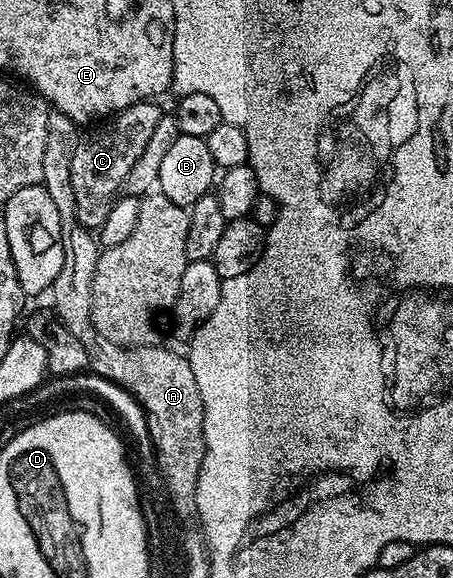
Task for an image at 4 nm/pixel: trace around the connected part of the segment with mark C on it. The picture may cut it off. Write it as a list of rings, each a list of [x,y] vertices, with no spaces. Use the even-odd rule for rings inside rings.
[[[153,100],[138,101],[123,109],[121,113],[115,114],[110,120],[107,120],[100,129],[94,129],[88,133],[83,132],[72,151],[71,164],[71,184],[72,193],[75,196],[76,215],[79,223],[89,229],[99,229],[108,217],[108,212],[114,204],[122,183],[127,177],[128,172],[132,171],[133,164],[140,159],[148,145],[152,134],[162,116],[161,110]]]

